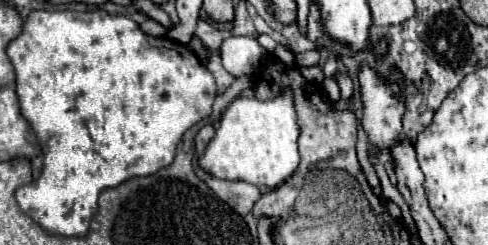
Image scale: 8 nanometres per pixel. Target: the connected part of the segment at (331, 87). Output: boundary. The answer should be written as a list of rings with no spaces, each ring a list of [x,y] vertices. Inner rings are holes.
[[[325,78],[323,82],[321,82],[321,86],[323,86],[323,90],[325,90],[325,94],[327,94],[327,98],[333,102],[333,104],[337,104],[339,102],[339,98],[341,98],[341,94],[339,94],[339,86],[337,86],[337,82],[333,80],[333,78]]]

